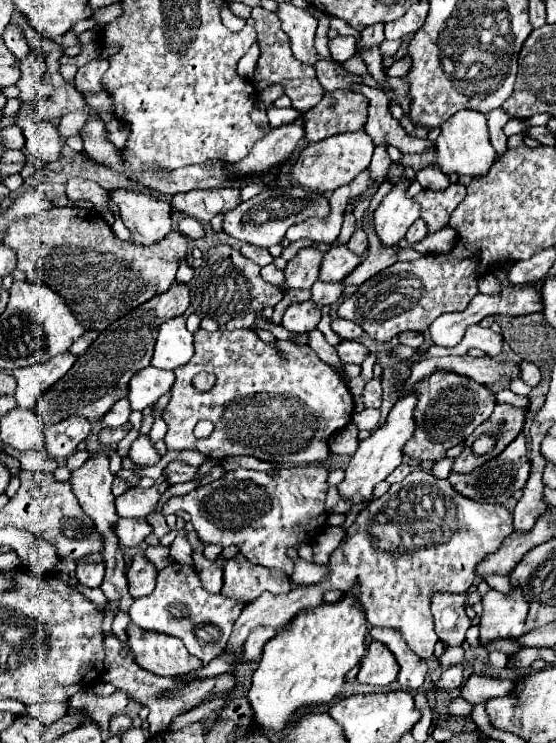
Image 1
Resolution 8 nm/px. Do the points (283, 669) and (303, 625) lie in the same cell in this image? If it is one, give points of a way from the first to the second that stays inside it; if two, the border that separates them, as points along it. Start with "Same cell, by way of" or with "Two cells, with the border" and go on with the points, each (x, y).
Same cell, by way of (297, 648)

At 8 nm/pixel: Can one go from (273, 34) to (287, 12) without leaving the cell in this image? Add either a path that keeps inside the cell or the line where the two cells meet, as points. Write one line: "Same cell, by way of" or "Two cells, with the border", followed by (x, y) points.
Two cells, with the border (276, 12), (283, 31), (290, 39), (293, 55), (299, 61), (315, 66)

